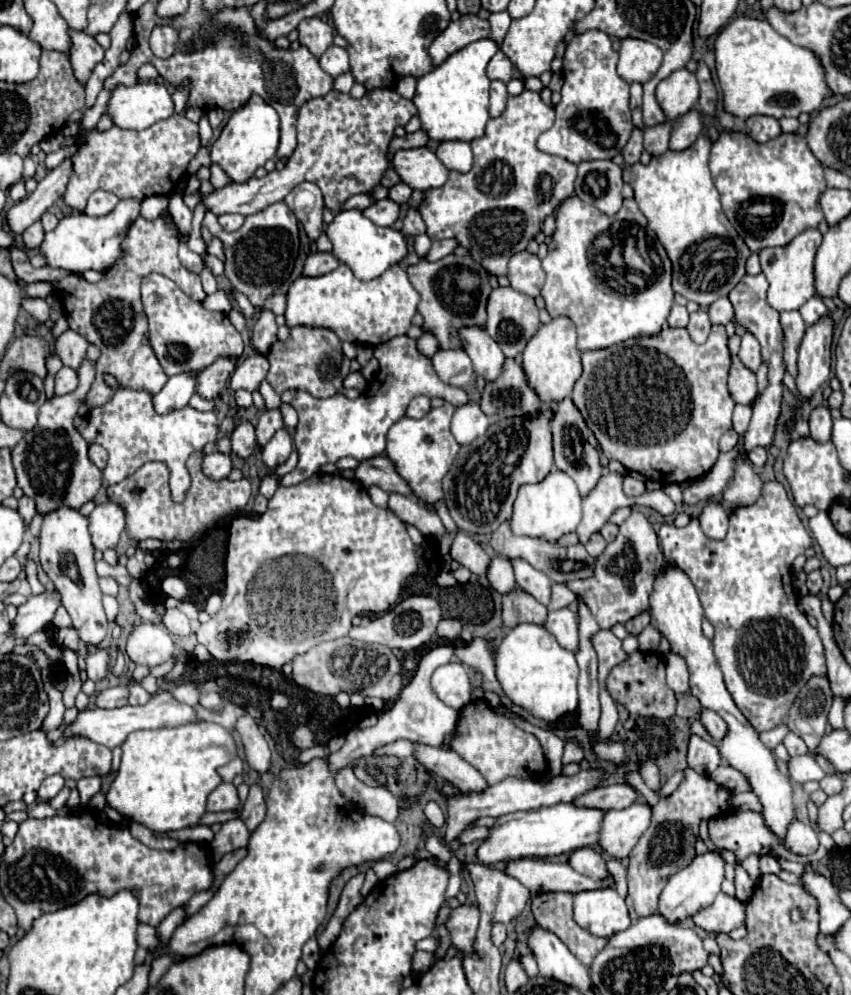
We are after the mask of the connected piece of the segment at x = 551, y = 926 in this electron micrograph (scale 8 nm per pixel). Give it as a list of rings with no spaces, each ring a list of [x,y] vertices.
[[[540,893],[532,897],[532,913],[542,929],[558,935],[576,959],[590,965],[608,939],[592,937],[572,919],[572,893]]]

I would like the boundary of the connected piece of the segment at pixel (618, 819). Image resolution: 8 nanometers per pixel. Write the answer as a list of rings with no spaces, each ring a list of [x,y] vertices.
[[[640,803],[620,811],[608,811],[604,815],[604,825],[600,827],[598,845],[614,859],[628,857],[640,835],[648,829],[650,813],[650,807]]]

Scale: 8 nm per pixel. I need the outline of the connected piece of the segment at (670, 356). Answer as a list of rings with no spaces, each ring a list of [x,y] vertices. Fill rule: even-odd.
[[[714,325],[706,343],[702,345],[696,345],[686,329],[664,327],[652,337],[628,339],[600,351],[584,351],[582,367],[584,371],[574,385],[572,401],[582,413],[586,425],[596,435],[602,453],[610,461],[616,459],[626,469],[638,471],[660,485],[686,483],[704,475],[716,463],[718,439],[722,433],[732,429],[734,409],[734,401],[726,387],[730,351],[722,325]]]

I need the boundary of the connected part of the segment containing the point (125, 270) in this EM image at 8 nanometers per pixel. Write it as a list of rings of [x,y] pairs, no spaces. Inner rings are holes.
[[[168,211],[160,213],[156,219],[146,221],[138,217],[132,223],[132,229],[128,229],[128,237],[124,237],[124,257],[104,273],[104,277],[98,283],[88,283],[80,273],[64,271],[64,269],[52,269],[52,267],[40,267],[34,269],[26,257],[24,249],[12,249],[12,265],[20,279],[34,283],[34,281],[52,281],[54,293],[62,301],[62,309],[66,313],[66,319],[70,327],[84,335],[92,345],[100,347],[102,355],[96,361],[96,381],[88,393],[90,407],[100,407],[110,401],[110,385],[104,381],[104,375],[116,377],[118,385],[124,385],[128,389],[144,389],[152,395],[156,395],[164,383],[168,381],[166,373],[162,371],[150,343],[148,343],[148,323],[140,301],[140,283],[148,273],[162,273],[194,301],[204,301],[206,293],[202,289],[200,277],[196,273],[190,273],[184,269],[178,261],[178,231]]]

